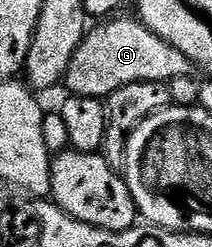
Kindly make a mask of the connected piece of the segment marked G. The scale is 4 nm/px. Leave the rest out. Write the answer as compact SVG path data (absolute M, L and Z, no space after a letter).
M131 18L107 20L104 26L90 31L83 43L77 48L73 60L67 69L65 86L76 98L107 99L117 88L125 88L125 84L138 82L174 83L174 78L183 78L193 64L180 50L173 48L171 42L161 40L142 22Z

